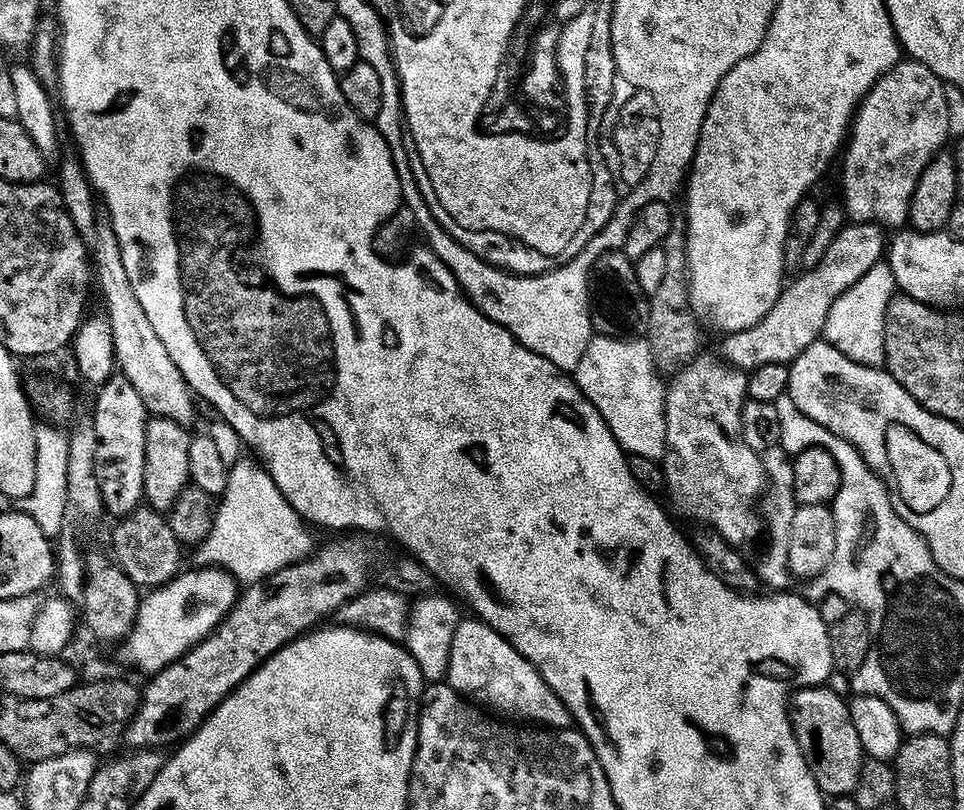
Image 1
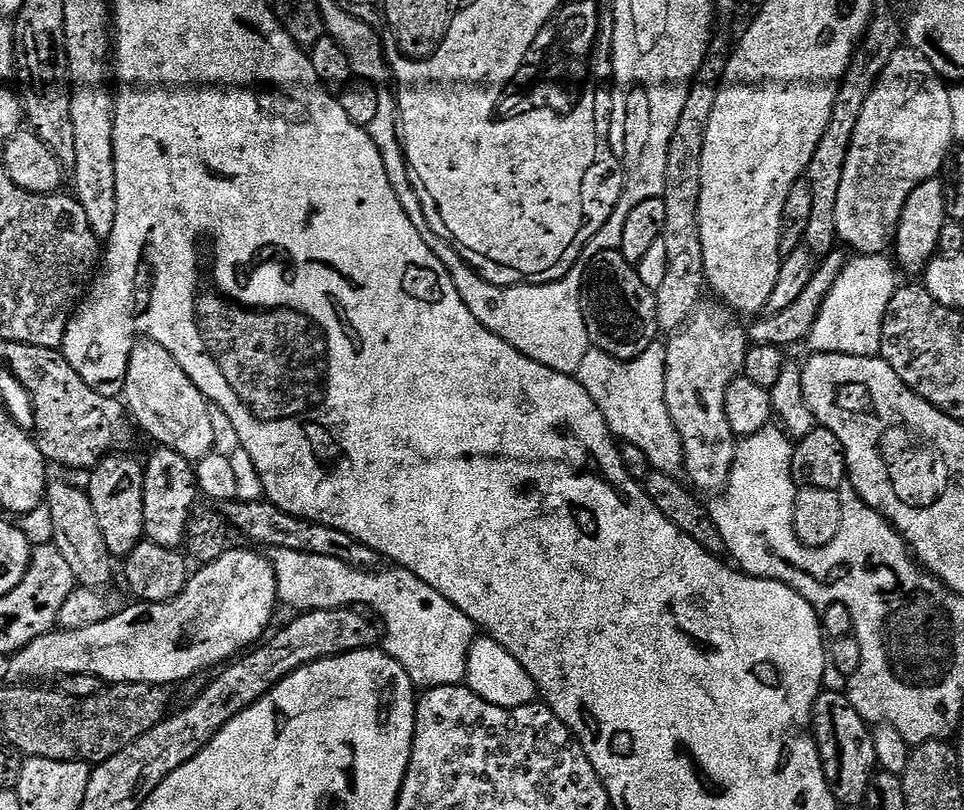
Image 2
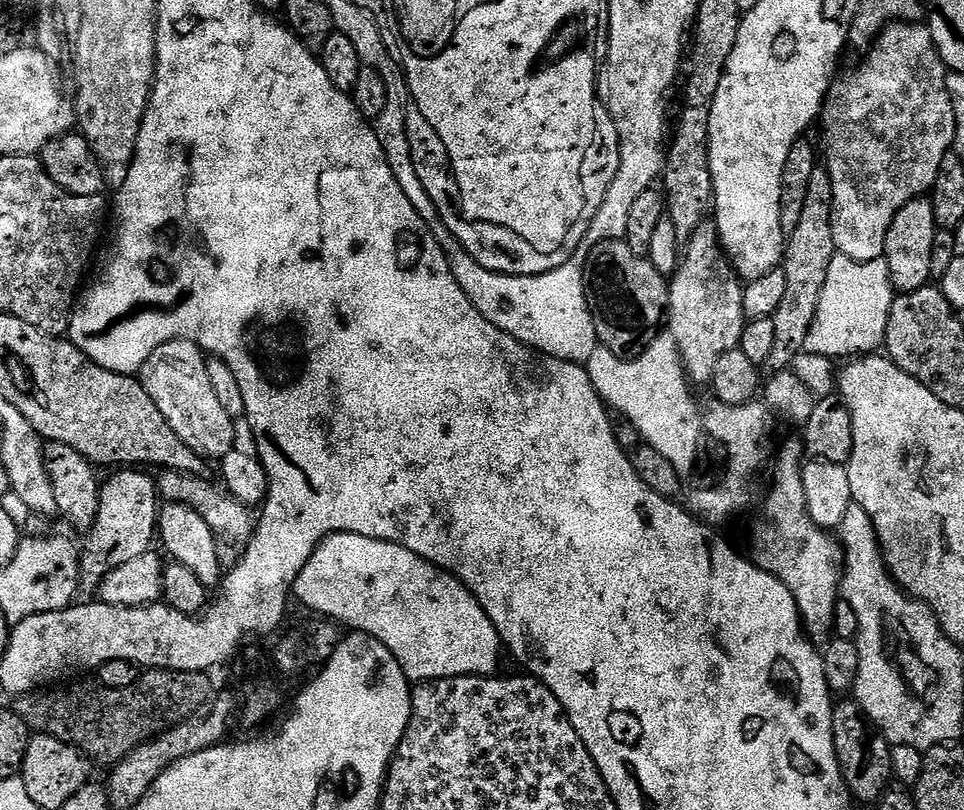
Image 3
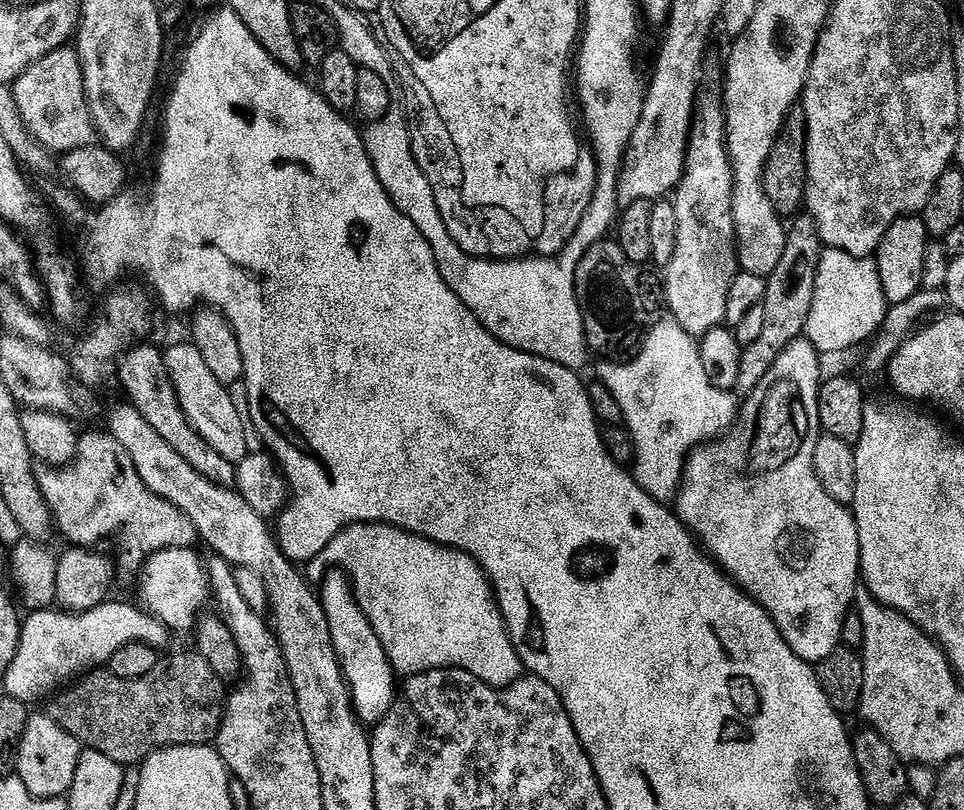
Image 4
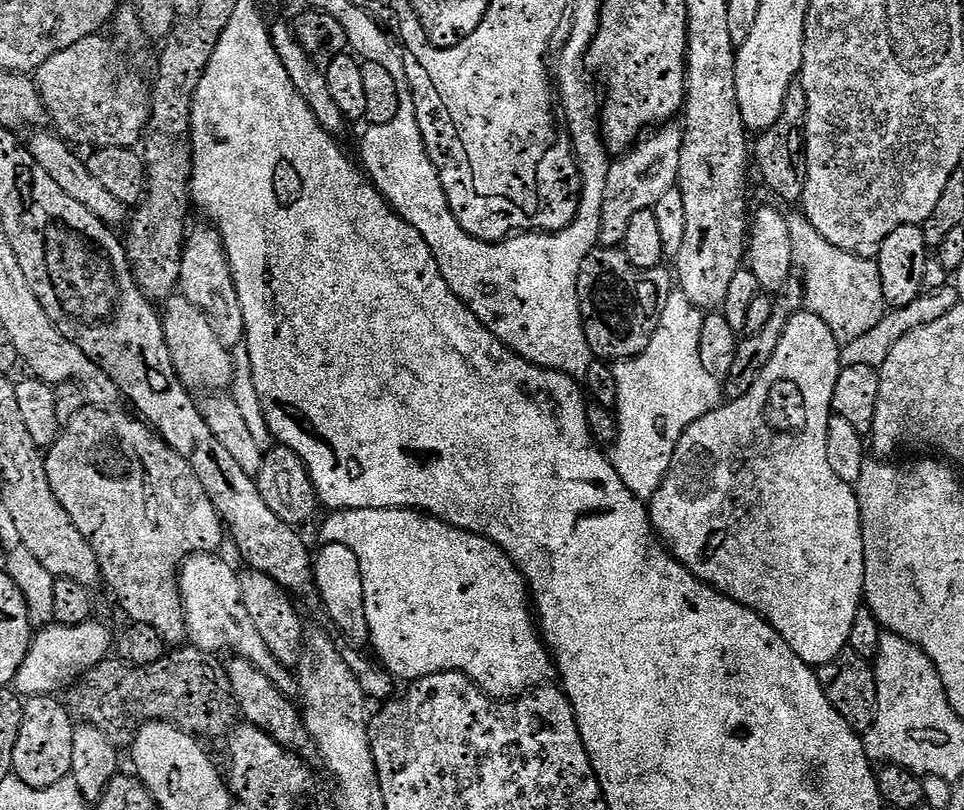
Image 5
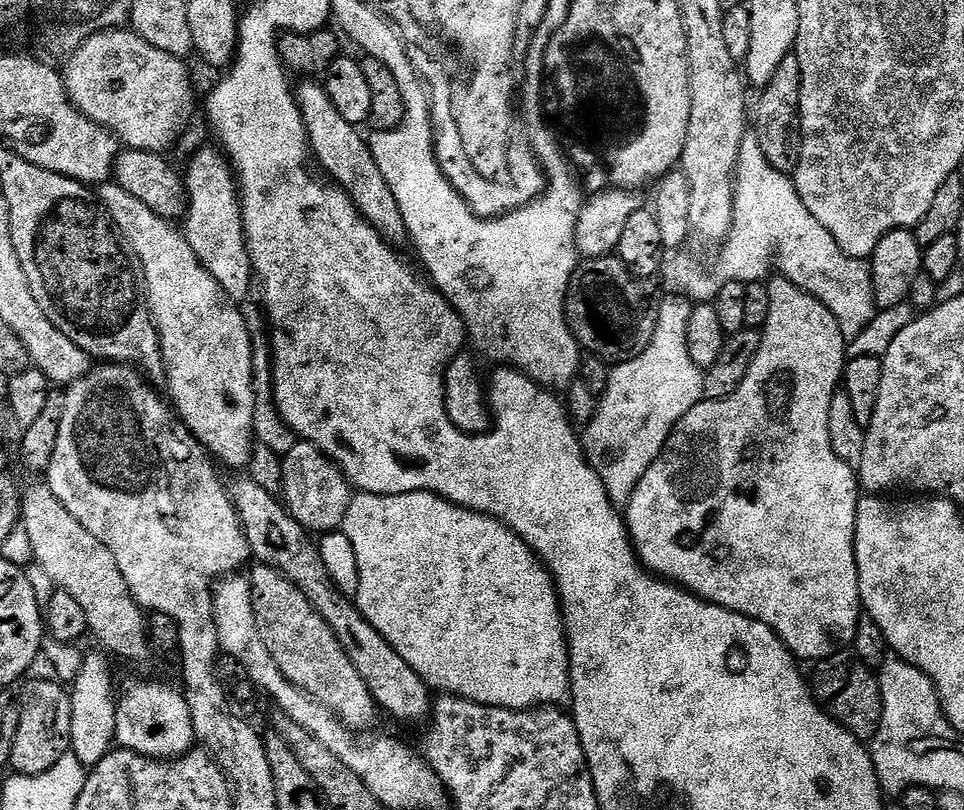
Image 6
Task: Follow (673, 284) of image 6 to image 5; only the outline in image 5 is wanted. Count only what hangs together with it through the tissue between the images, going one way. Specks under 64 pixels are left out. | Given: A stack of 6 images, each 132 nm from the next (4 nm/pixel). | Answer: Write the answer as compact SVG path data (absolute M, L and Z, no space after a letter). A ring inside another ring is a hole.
M803 214L787 217L792 243L792 262L804 281L804 303L815 319L826 322L834 338L846 345L873 329L886 313L882 294L882 274L875 260L858 258L830 246Z

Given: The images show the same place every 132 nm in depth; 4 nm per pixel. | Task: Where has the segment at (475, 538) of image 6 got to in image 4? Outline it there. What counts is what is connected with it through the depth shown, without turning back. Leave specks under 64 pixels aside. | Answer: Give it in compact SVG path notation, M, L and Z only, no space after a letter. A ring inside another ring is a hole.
M350 524L316 555L316 559L307 565L306 572L312 580L320 582L329 569L343 572L351 581L356 605L363 610L374 634L378 634L393 672L401 677L439 668L459 668L492 688L509 688L521 679L522 665L500 617L492 585L467 552L444 548L423 536L413 536L411 532L403 532L388 524Z

